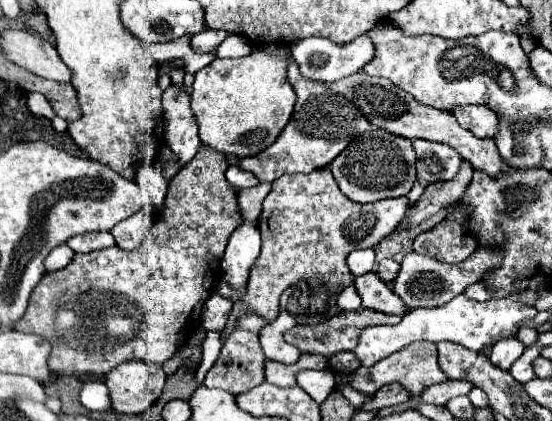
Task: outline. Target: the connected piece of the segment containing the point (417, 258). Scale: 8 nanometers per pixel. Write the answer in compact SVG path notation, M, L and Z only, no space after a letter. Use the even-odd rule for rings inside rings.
M477 250L457 266L445 266L445 262L437 262L435 258L425 258L425 254L411 252L403 258L399 276L393 282L393 292L401 296L407 306L413 306L413 308L443 306L449 300L453 300L457 294L463 294L467 286L479 282L481 274L485 274L485 270L493 266L493 262L497 262L497 254L489 254L489 250Z

